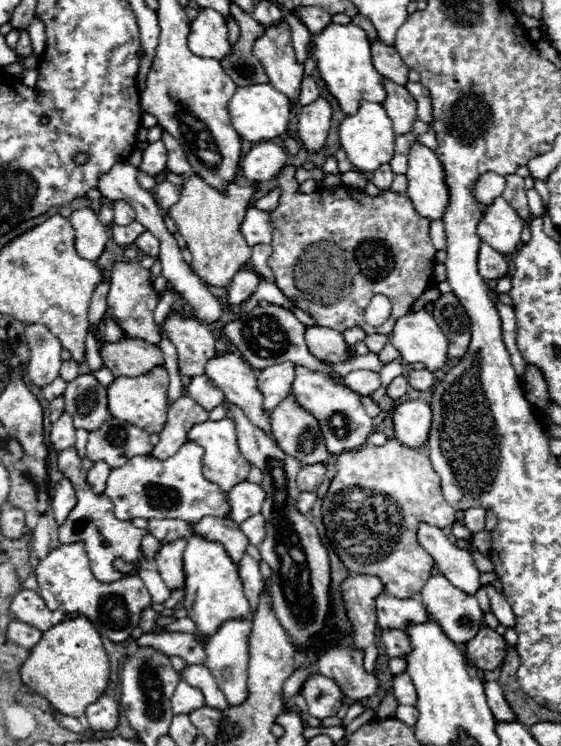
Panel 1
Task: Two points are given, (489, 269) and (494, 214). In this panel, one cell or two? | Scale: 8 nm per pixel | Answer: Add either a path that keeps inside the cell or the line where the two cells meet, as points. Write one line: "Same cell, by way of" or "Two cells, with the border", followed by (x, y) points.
Two cells, with the border (481, 242), (489, 244), (498, 252), (501, 252), (502, 254), (505, 254), (508, 258), (510, 258)

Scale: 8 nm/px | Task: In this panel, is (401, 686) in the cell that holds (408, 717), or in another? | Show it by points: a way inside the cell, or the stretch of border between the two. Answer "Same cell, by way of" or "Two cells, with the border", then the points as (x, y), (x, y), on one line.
Two cells, with the border (399, 703), (415, 706)

